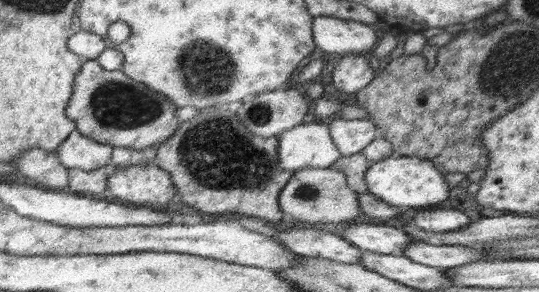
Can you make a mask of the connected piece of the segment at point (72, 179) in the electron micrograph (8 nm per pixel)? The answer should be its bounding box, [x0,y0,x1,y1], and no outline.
[67,165,112,198]

